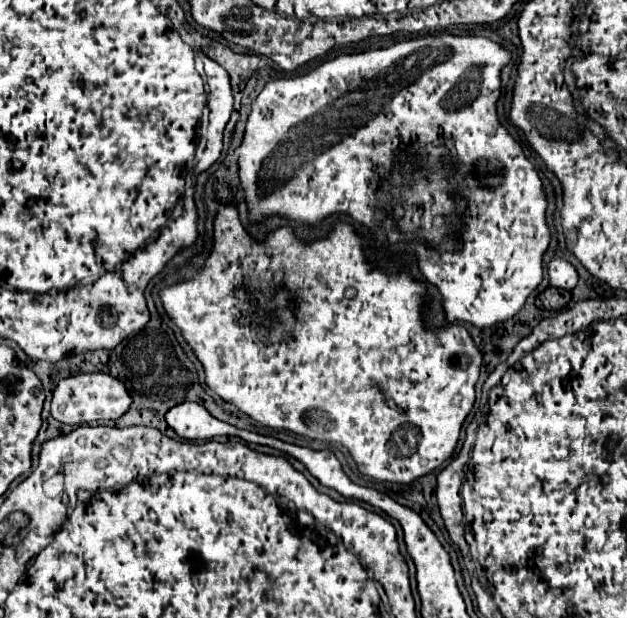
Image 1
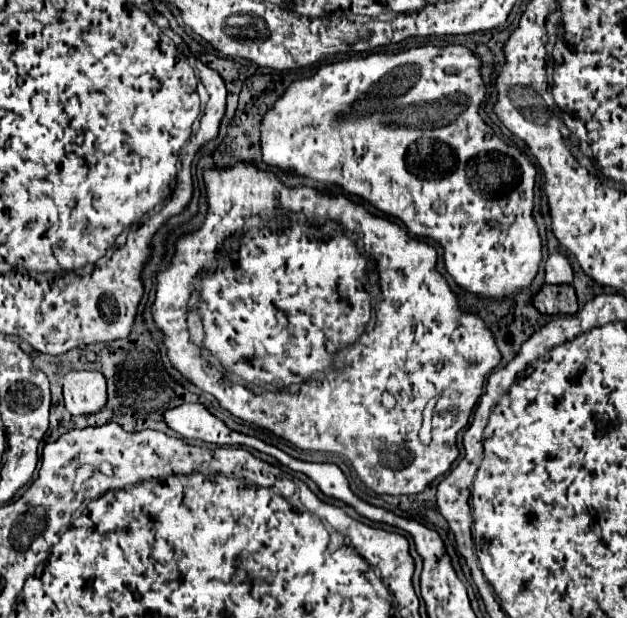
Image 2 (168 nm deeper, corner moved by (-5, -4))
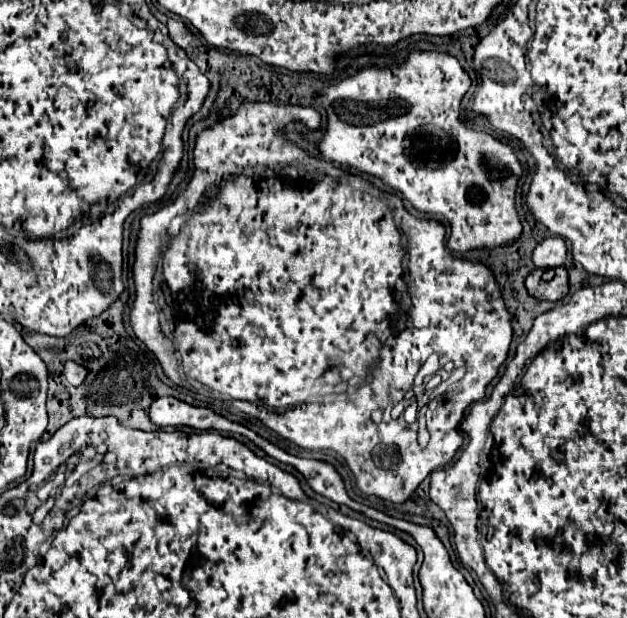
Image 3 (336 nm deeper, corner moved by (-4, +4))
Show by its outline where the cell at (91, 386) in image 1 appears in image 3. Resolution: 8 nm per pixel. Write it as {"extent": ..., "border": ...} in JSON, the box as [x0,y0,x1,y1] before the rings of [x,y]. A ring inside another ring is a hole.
{"extent":[65,361,87,385],"border":[[[65,361],[65,377],[67,377],[67,381],[71,383],[71,385],[81,385],[83,381],[85,381],[85,377],[87,377],[87,369],[83,367],[83,365],[79,365],[79,363],[75,363],[75,361]]]}

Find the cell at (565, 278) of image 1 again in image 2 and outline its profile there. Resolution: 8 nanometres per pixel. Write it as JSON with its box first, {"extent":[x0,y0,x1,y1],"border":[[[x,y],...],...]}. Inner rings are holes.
{"extent":[546,253,574,285],"border":[[[554,253],[546,261],[546,283],[568,285],[574,281],[574,271],[562,253]]]}

